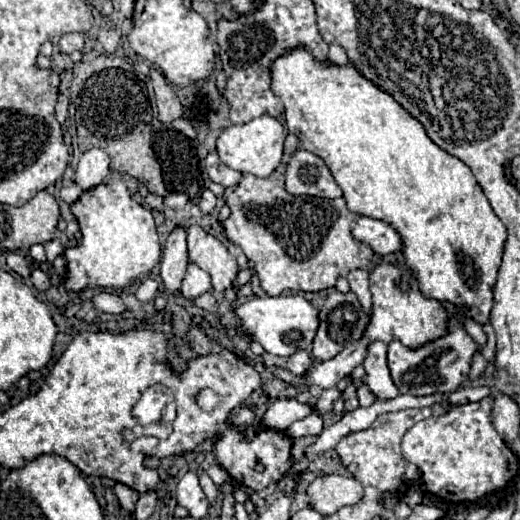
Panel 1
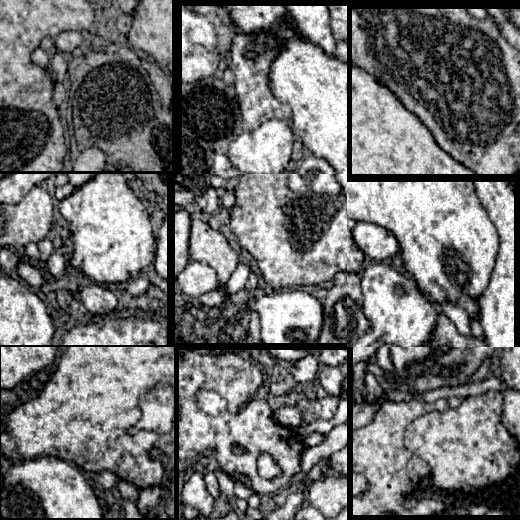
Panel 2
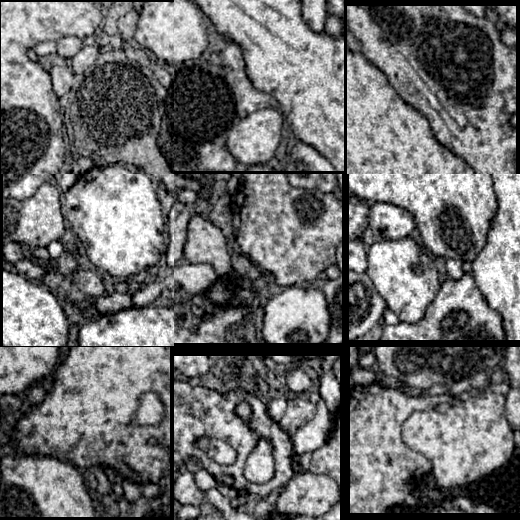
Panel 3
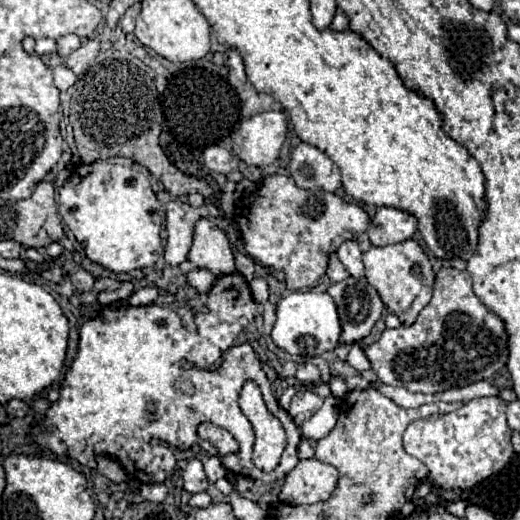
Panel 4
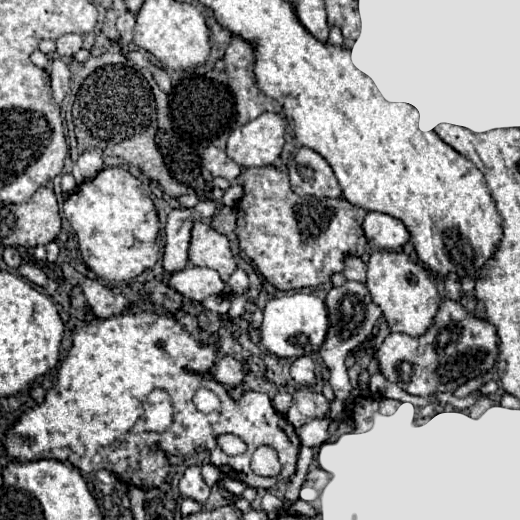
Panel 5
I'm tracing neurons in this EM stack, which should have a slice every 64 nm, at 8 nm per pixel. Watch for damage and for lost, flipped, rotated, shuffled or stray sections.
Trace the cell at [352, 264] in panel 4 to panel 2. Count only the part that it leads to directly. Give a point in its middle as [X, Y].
[350, 283]

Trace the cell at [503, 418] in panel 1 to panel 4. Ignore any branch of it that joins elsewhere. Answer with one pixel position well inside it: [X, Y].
[517, 414]

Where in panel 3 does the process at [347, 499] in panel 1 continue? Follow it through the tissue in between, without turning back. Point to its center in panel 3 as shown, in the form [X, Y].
[308, 494]

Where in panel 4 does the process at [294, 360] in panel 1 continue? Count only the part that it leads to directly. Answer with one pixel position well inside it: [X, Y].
[308, 374]

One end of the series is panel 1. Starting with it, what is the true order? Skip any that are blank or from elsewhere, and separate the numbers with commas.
1, 2, 5, 3, 4

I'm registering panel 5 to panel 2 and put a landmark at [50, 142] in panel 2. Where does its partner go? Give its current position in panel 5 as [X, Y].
[51, 145]

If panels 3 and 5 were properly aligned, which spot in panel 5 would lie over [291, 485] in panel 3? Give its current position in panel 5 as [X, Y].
[298, 476]

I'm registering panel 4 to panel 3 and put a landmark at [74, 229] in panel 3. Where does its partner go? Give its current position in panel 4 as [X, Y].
[71, 230]

